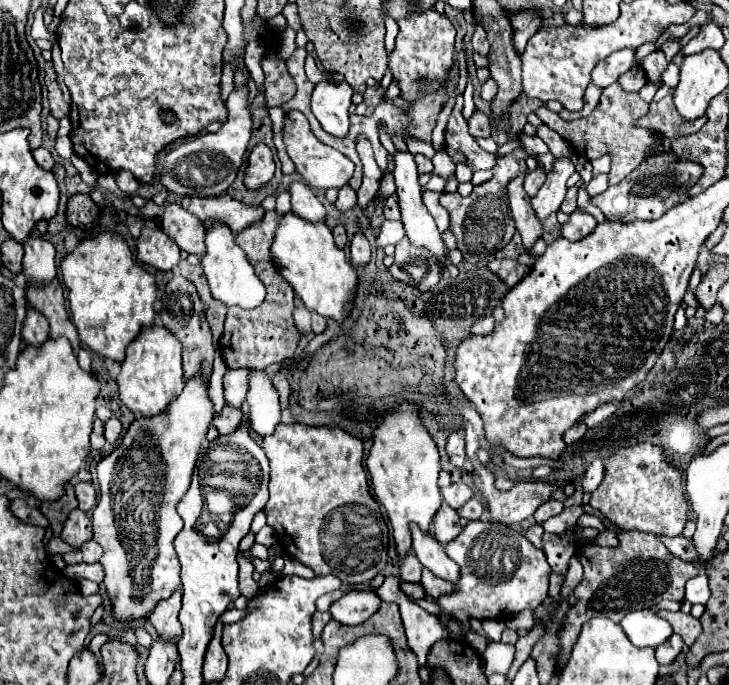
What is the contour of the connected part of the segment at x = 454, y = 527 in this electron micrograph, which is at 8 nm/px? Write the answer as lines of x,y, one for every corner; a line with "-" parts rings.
448,504
440,506
440,512
436,514
436,520
432,524
432,536
446,546
450,540
454,540
460,534
460,524
458,524
458,512
454,508
448,508

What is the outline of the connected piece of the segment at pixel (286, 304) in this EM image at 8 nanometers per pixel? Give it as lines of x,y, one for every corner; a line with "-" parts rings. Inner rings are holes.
272,210
272,212
264,214
262,224
246,228
244,232
236,234
236,244
244,250
248,262
256,270
256,276
266,286
266,298
254,310
240,310
240,308
228,310
226,328
220,338
220,348
222,348
222,356
224,356
228,368
258,368
258,370
270,372
274,376
274,386
278,388
278,394
280,394
280,406
282,406
282,410
286,410
290,406
290,384
286,380
286,374
278,372
278,368
280,368
280,362
284,362
286,358
292,358
296,354
302,334
298,332
294,318
292,318
294,290
280,276
280,272
272,260
272,252
270,252
274,232
278,228
278,220
280,220
278,212

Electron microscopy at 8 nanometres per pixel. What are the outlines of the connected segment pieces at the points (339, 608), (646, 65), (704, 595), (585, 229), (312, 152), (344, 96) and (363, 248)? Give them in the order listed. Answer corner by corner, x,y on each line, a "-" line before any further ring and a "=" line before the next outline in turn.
344,592
344,596
330,606
330,614
344,626
356,626
368,620
380,608
380,604
382,600
376,596
376,592
=
652,52
642,60
642,68
648,80
656,86
662,86
662,72
666,70
666,66
668,66
668,60
664,58
662,52
=
692,561
692,563
698,567
699,574
686,582
686,600
690,604
706,604
710,598
710,588
708,588
705,566
699,561
=
574,212
574,214
570,214
570,220
562,226
562,236
576,242
576,240
588,236
596,228
596,224
598,222
594,220
594,216
586,214
586,212
=
290,110
284,114
284,128
282,128
282,136
284,136
284,144
288,148
290,158
296,164
296,172
304,178
304,182
312,188
342,188
354,172
354,162
348,160
346,156
342,156
342,152
322,144
310,130
310,124
306,120
306,116
298,110
=
322,82
312,92
312,114
332,136
348,134
348,106
352,88
346,82
=
358,234
352,238
350,242
350,260
354,266
366,266
372,258
372,248
370,248
370,242
366,236

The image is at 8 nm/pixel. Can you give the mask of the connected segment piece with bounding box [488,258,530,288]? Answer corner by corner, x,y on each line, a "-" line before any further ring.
492,258
490,262
488,262
488,268
500,278
500,280
504,280
510,288
518,282
518,280
522,280
526,274
528,274
528,266
524,266
524,264
520,264
518,260
512,260
512,258

